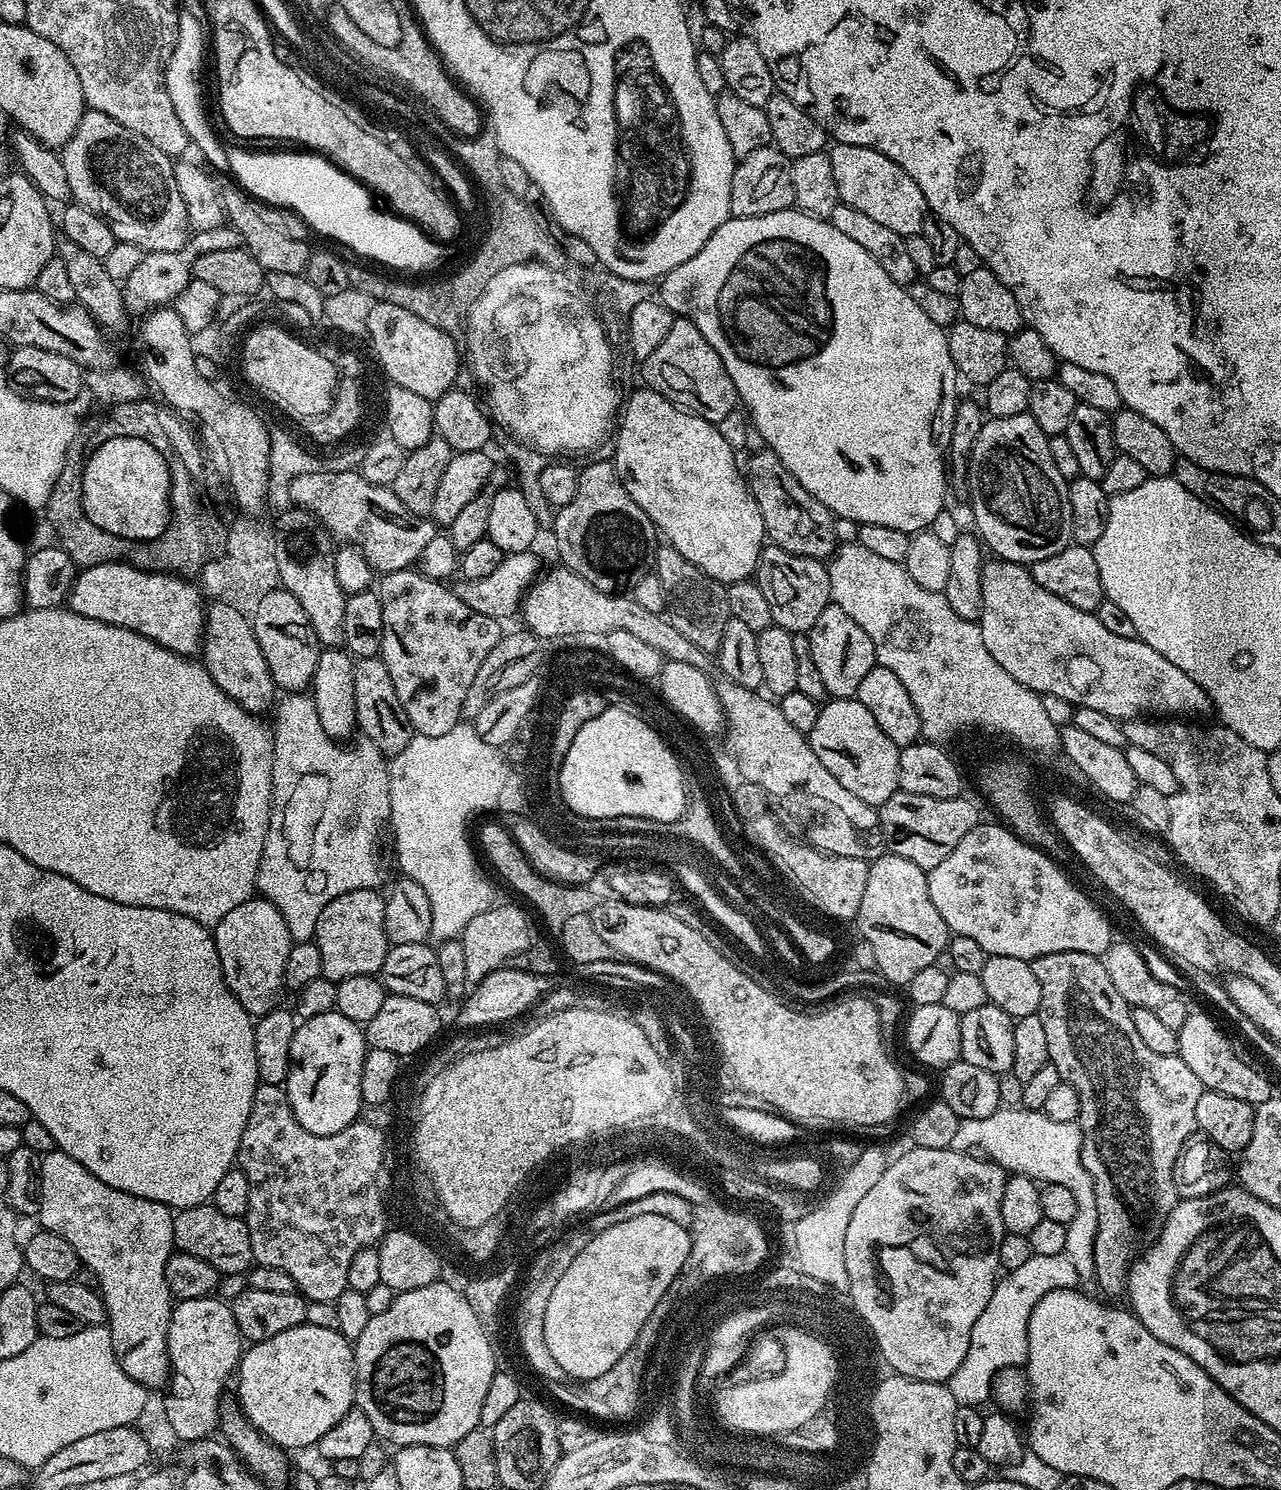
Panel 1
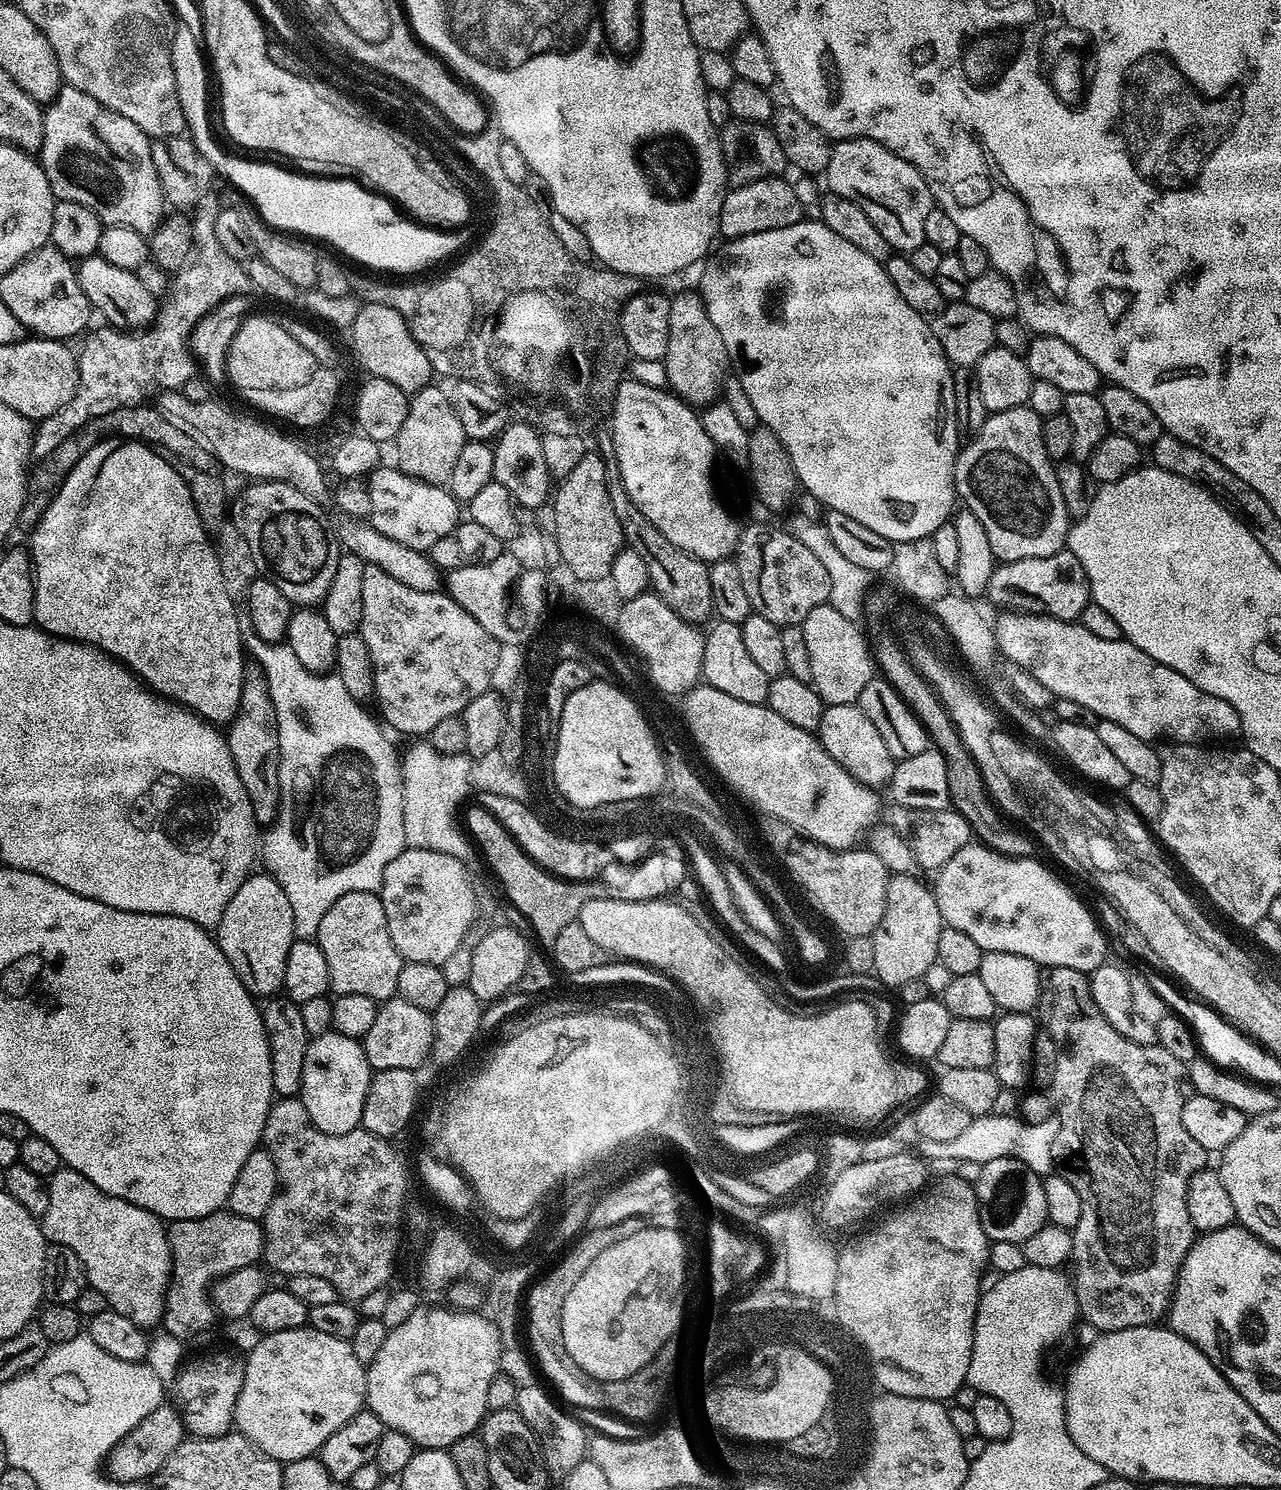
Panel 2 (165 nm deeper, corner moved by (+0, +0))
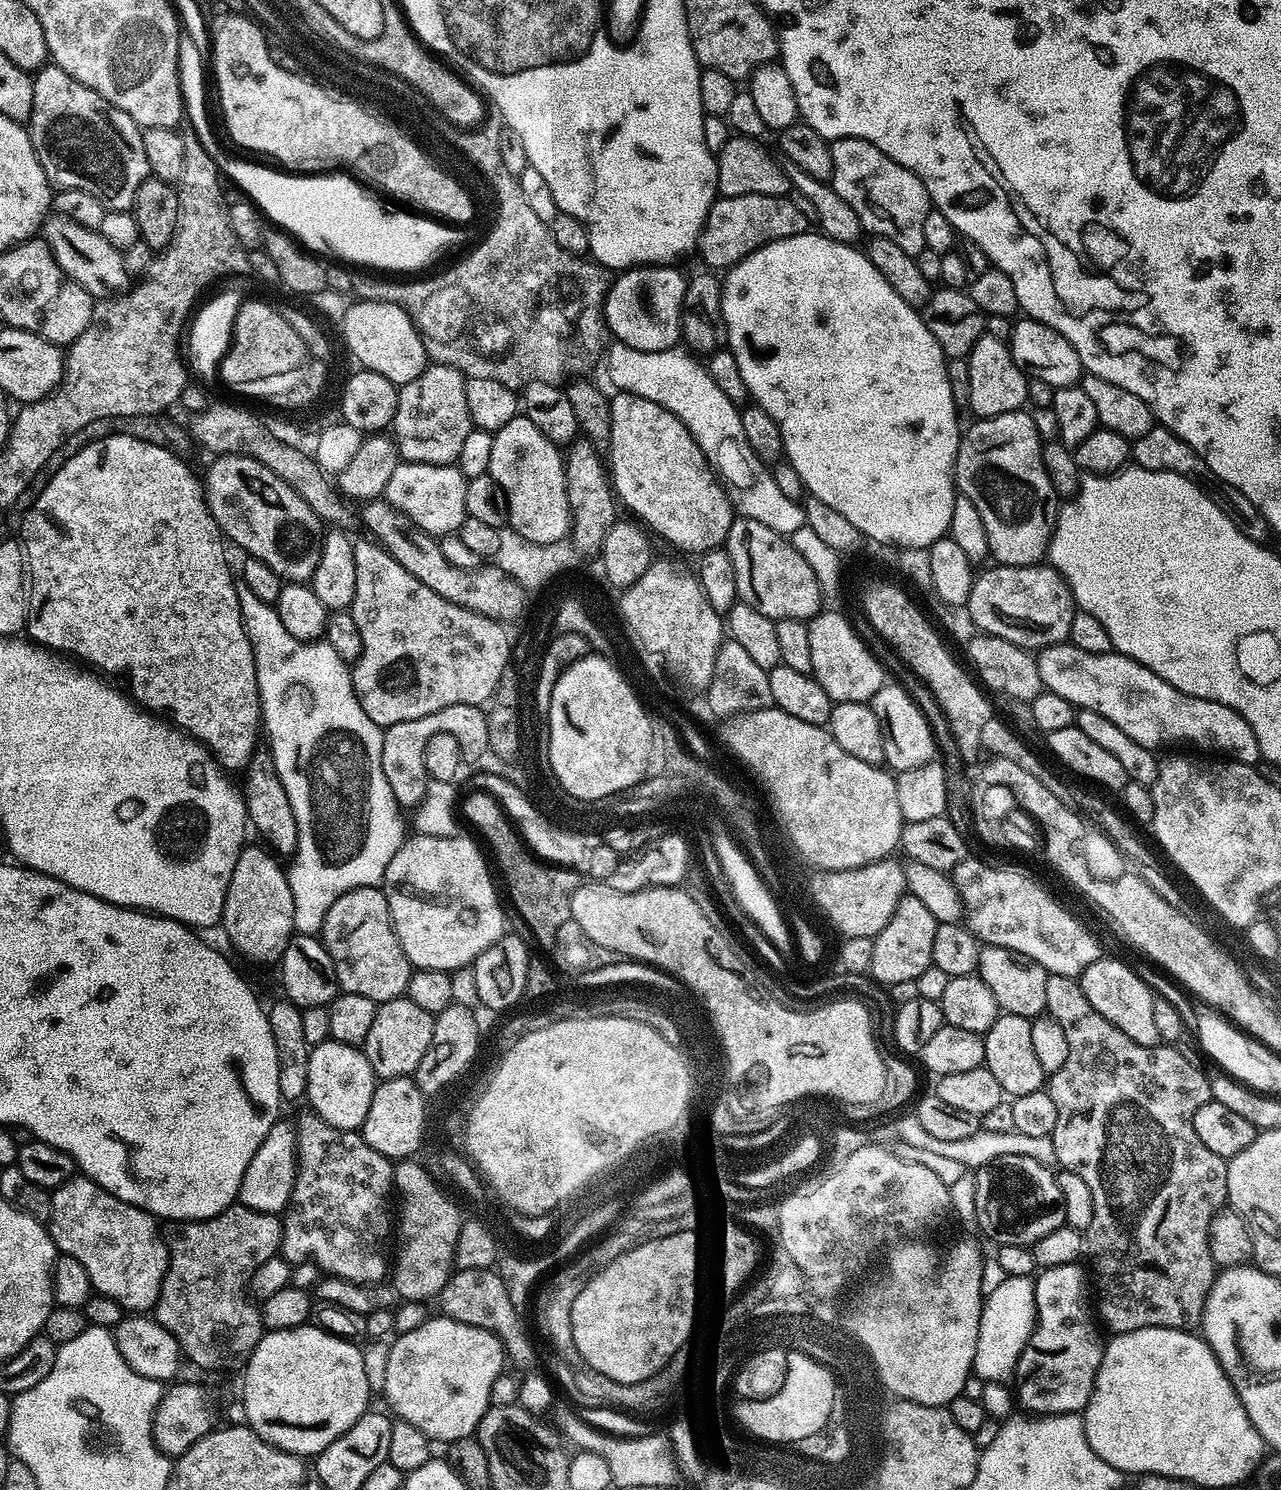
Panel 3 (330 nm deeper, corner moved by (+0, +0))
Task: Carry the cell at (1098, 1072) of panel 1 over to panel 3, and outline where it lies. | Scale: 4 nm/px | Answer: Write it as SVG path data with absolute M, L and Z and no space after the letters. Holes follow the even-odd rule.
M1050 974L1047 978L1046 984L1046 1012L1055 1018L1066 1035L1066 1046L1068 1053L1066 1054L1066 1062L1062 1062L1062 1070L1051 1073L1046 1080L1046 1091L1050 1094L1050 1098L1054 1102L1054 1110L1056 1111L1056 1121L1054 1122L1054 1130L1052 1131L1052 1145L1054 1146L1054 1154L1056 1155L1056 1164L1061 1169L1072 1171L1078 1177L1086 1182L1086 1187L1090 1190L1090 1197L1093 1199L1093 1218L1090 1221L1088 1229L1082 1232L1083 1243L1086 1245L1086 1256L1092 1259L1092 1268L1096 1271L1096 1276L1100 1279L1100 1312L1108 1319L1108 1324L1113 1329L1113 1333L1119 1334L1122 1332L1129 1332L1130 1330L1142 1330L1143 1328L1182 1328L1185 1330L1192 1330L1197 1327L1204 1319L1204 1303L1210 1294L1210 1286L1217 1278L1218 1266L1212 1260L1210 1254L1210 1246L1208 1245L1208 1231L1210 1230L1210 1222L1212 1217L1216 1215L1218 1209L1225 1203L1228 1191L1226 1190L1226 1170L1228 1169L1225 1157L1214 1154L1214 1150L1206 1150L1206 1146L1202 1146L1202 1142L1198 1142L1198 1136L1192 1130L1192 1115L1194 1110L1198 1110L1198 1106L1202 1106L1208 1100L1212 1099L1212 1085L1209 1077L1204 1077L1203 1067L1191 1065L1182 1054L1179 1047L1176 1046L1157 1046L1151 1048L1150 1046L1142 1046L1138 1042L1134 1042L1130 1038L1126 1038L1126 1034L1122 1034L1122 1030L1118 1030L1118 1026L1106 1021L1098 1014L1092 1006L1086 1001L1085 996L1080 990L1079 983L1068 976Z

